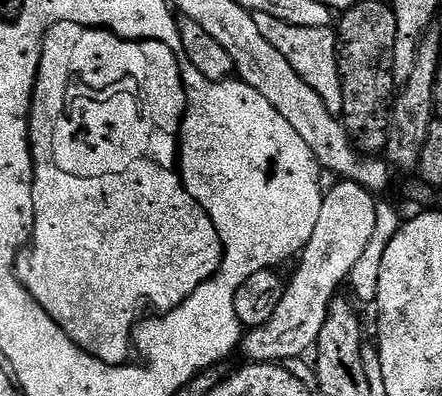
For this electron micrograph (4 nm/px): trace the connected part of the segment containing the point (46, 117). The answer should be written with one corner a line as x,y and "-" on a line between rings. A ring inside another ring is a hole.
55,22
42,40
42,59
38,78
34,81
34,100
30,104
30,153
34,156
34,232
29,239
30,254
23,253
16,263
18,278
56,324
85,354
104,364
121,368
131,361
130,333
141,314
167,312
182,306
194,291
196,282
208,280
206,274
194,274
194,201
184,188
179,173
178,147
182,120
186,112
186,90
182,87
182,73
177,55
167,45
153,40
124,41
107,29
98,29
81,22
-
102,39
110,47
110,54
98,53

